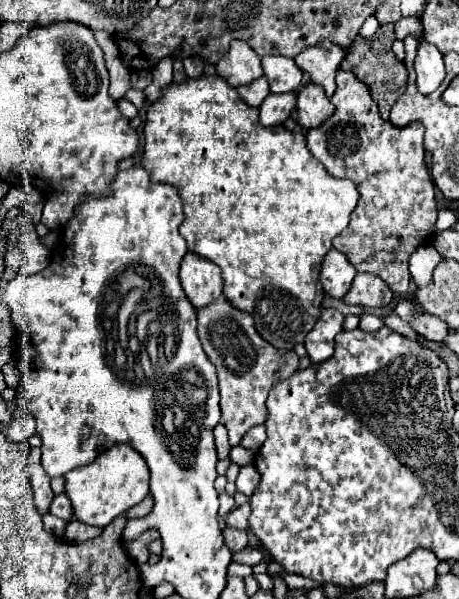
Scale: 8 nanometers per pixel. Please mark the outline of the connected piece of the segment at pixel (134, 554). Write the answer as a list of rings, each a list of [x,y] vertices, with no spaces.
[[[146,531],[146,533],[142,533],[140,535],[140,539],[136,539],[136,541],[130,541],[130,543],[124,543],[124,551],[132,557],[132,559],[136,559],[138,563],[146,563],[148,561],[148,549],[146,549],[146,545],[150,543],[150,541],[154,541],[154,539],[158,539],[160,535],[158,535],[158,531]]]

